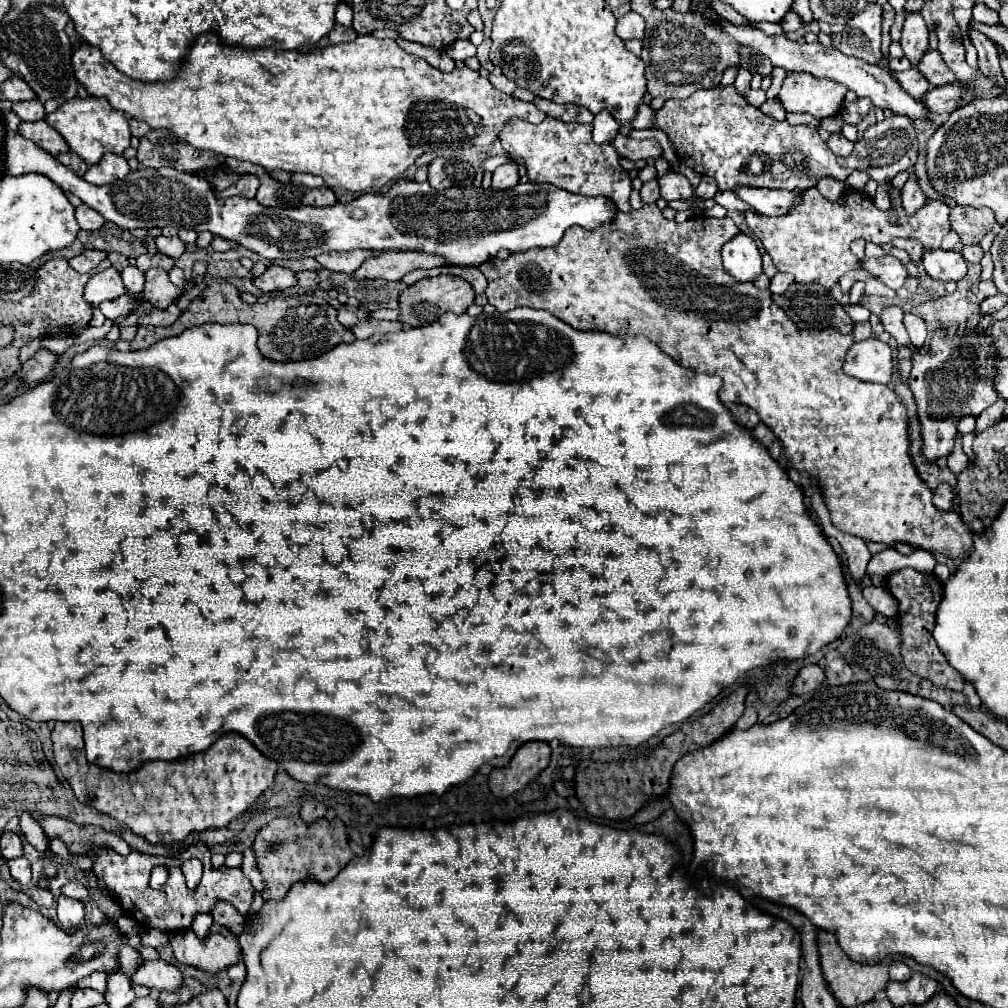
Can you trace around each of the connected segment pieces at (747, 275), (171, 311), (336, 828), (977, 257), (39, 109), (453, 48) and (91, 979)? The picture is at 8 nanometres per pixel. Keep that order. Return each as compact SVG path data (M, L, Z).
M735 235L723 245L723 265L725 271L735 277L735 281L745 283L757 279L761 271L761 255L755 241L749 235Z
M169 305L167 311L159 311L159 309L151 309L147 311L143 317L139 317L137 325L153 325L153 327L169 327L177 321L177 317L181 315L177 305Z
M299 815L275 817L257 833L253 851L257 855L259 871L269 889L263 893L265 901L283 899L293 883L309 877L317 883L327 883L353 859L347 841L347 829L337 817L333 821L317 819L315 823L305 823Z
M969 245L969 247L963 247L963 257L969 261L969 263L979 263L983 259L983 249L981 245Z
M37 99L33 101L23 101L23 103L13 103L13 111L21 117L21 121L39 121L45 117L43 103Z
M457 39L453 45L447 47L447 55L453 61L465 61L469 57L475 57L475 45L469 39Z
M91 973L89 977L77 981L77 987L79 989L95 989L99 993L105 993L107 991L107 975L105 973Z

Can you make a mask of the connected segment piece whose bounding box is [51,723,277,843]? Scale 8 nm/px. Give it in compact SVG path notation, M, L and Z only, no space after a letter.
M55 723L53 733L53 753L57 767L61 769L63 777L75 791L75 797L83 805L91 805L97 811L125 823L135 835L147 839L149 843L173 843L183 841L193 831L205 829L219 829L229 825L237 815L249 809L255 799L273 785L273 777L277 771L277 763L261 755L245 737L239 733L227 733L227 739L217 739L211 749L199 755L191 755L177 761L147 761L141 769L121 775L113 771L103 771L95 765L89 765L83 751L83 731L81 723Z

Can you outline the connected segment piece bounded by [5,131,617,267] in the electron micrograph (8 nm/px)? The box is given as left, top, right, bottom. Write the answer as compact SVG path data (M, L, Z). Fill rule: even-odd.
M15 131L5 133L5 173L7 175L23 175L23 173L41 173L49 177L53 183L57 183L65 193L77 195L85 205L99 211L107 221L113 221L115 225L123 229L135 229L135 227L177 227L177 229L189 229L191 227L201 231L211 231L213 235L219 235L227 241L233 241L253 253L257 253L263 259L303 259L303 257L317 257L327 251L353 251L353 249L375 249L375 251L427 251L443 255L451 265L481 265L495 257L499 249L507 249L511 253L515 251L527 251L533 247L553 247L561 241L565 229L579 225L583 229L597 229L607 221L615 219L617 207L607 197L585 197L575 195L565 189L559 189L549 183L517 183L515 187L507 191L497 189L477 189L477 187L449 187L443 191L433 189L427 181L417 183L409 179L399 179L391 185L385 193L365 193L357 197L355 201L347 205L331 205L331 207L291 207L291 209L275 209L275 207L263 207L255 199L245 197L229 197L219 199L213 189L209 189L209 183L195 175L195 173L181 173L173 167L161 167L161 169L147 169L141 167L137 171L131 171L125 179L115 181L111 185L91 185L69 167L61 165L53 155L43 151L41 147L33 145L31 141L23 139ZM353 209L363 209L367 213L365 219L353 219Z

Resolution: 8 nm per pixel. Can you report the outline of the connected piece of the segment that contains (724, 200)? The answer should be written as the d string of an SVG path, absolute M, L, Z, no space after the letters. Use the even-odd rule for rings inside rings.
M719 191L719 193L715 195L715 201L717 201L719 205L723 205L725 209L729 209L729 211L739 211L739 213L753 211L753 209L749 209L747 203L741 201L733 191Z

